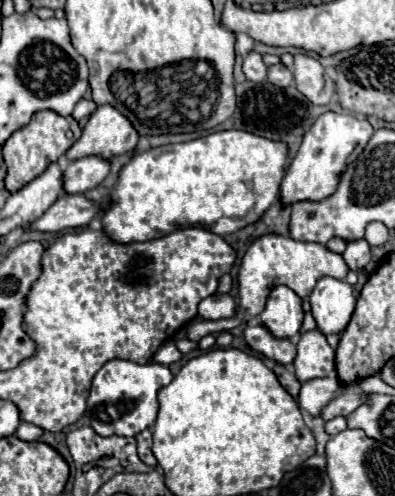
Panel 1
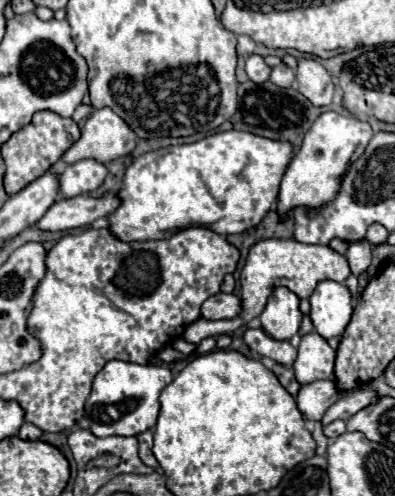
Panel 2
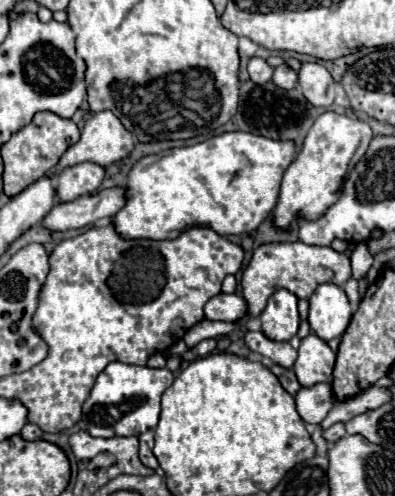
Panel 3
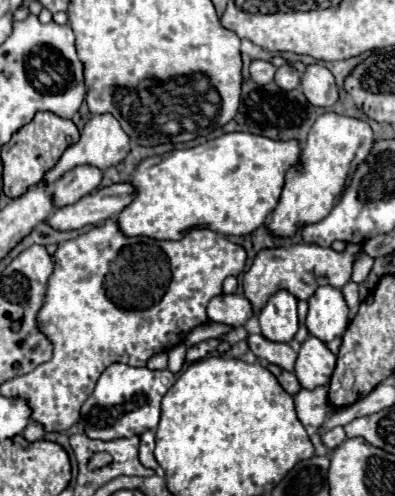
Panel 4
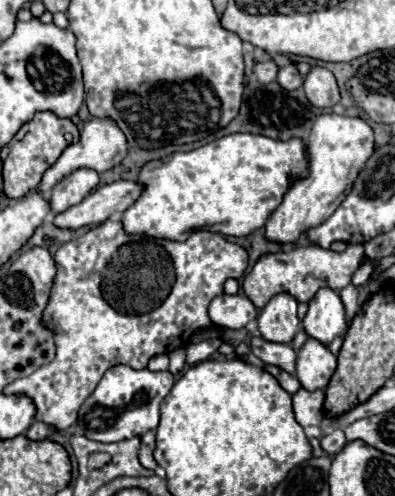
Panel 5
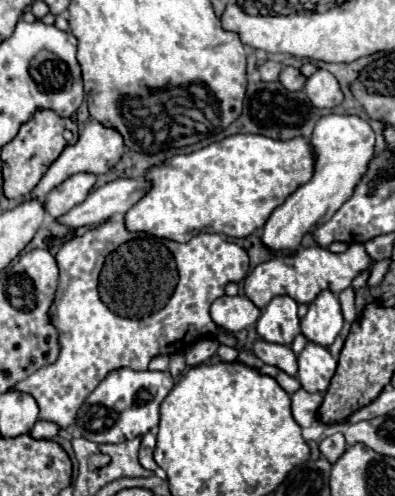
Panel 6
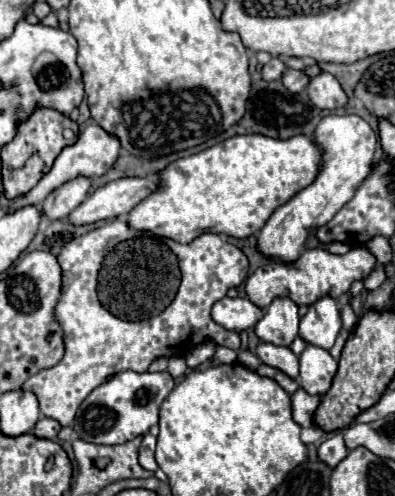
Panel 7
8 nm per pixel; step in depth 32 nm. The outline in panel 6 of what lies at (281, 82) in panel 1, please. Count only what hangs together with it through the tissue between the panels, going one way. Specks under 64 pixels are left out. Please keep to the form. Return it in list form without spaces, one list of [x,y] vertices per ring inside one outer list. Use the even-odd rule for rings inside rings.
[[[286,66],[286,68],[282,70],[282,74],[280,74],[280,82],[282,82],[282,86],[284,86],[286,90],[290,90],[290,92],[298,92],[298,90],[304,88],[304,84],[306,84],[306,76],[304,76],[300,70]]]

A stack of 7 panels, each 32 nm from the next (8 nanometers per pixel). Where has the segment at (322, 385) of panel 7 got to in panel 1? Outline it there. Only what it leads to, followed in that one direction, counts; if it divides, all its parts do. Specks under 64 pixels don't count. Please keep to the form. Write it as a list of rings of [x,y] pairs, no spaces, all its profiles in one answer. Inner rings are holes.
[[[318,330],[304,332],[298,342],[298,356],[294,360],[296,378],[304,384],[316,378],[326,378],[334,372],[334,350]]]

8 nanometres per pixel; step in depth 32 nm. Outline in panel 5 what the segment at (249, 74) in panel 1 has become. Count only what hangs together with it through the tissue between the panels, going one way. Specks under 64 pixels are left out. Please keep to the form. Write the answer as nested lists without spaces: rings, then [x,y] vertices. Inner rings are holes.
[[[274,60],[258,62],[258,64],[254,66],[254,72],[258,74],[258,80],[260,80],[262,84],[268,84],[268,82],[276,80],[276,76],[278,76],[278,70],[280,70],[280,66],[278,66]]]

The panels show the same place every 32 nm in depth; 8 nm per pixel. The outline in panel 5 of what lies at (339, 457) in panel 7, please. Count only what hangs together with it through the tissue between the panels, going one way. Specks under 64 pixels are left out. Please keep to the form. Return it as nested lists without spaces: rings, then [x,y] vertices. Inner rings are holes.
[[[334,430],[332,434],[324,436],[324,438],[320,440],[320,444],[322,444],[322,450],[324,450],[330,458],[334,458],[334,456],[344,448],[344,444],[346,444],[344,432],[342,432],[342,430]]]

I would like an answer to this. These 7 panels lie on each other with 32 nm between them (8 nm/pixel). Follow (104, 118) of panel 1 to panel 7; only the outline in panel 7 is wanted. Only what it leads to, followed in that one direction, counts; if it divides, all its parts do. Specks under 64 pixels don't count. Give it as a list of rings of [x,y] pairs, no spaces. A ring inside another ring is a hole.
[[[88,124],[88,126],[84,128],[84,132],[78,136],[78,140],[76,140],[72,146],[66,146],[66,148],[60,152],[60,156],[56,158],[52,170],[50,170],[28,194],[16,198],[16,200],[12,202],[12,206],[8,208],[8,212],[12,214],[12,212],[16,212],[16,210],[20,210],[20,208],[24,208],[24,206],[36,206],[36,204],[40,204],[52,190],[56,190],[58,186],[66,184],[66,182],[70,182],[70,180],[74,180],[74,178],[78,178],[78,176],[98,178],[98,176],[106,174],[108,168],[116,162],[118,152],[120,152],[120,142],[118,142],[116,138],[110,138],[98,124]]]

